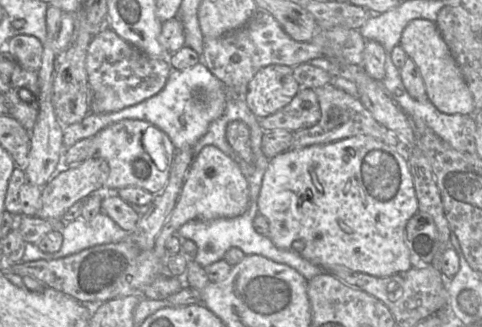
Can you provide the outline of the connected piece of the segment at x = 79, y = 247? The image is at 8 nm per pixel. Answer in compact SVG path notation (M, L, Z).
M100 212L90 221L79 217L63 226L63 242L56 253L44 253L36 244L26 243L22 262L55 260L76 254L85 249L124 240L128 232L123 230L106 213Z

